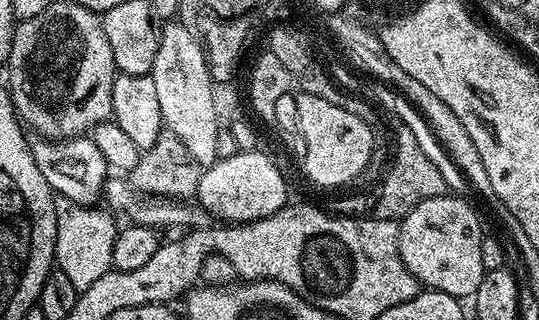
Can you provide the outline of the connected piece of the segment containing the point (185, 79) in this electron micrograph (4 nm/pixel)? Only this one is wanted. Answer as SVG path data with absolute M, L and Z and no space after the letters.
M178 21L162 24L157 45L157 57L153 57L153 85L157 89L157 101L161 105L161 117L166 130L173 132L185 144L185 149L200 165L215 162L219 151L221 133L215 130L215 111L211 108L210 88L207 87L207 52L192 28Z

